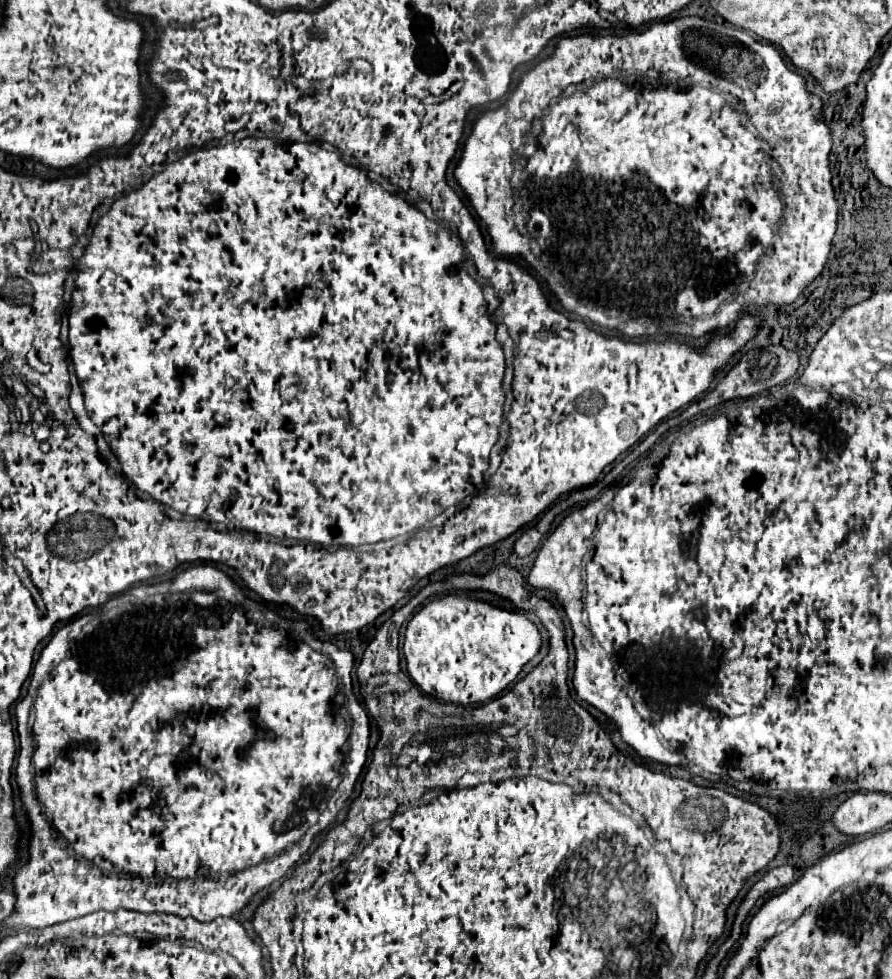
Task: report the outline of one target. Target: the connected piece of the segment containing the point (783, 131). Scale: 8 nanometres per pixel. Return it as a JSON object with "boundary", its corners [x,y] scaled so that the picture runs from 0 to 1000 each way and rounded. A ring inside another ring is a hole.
{"boundary":[[[768,16],[768,18],[757,18],[757,20],[750,20],[750,22],[739,22],[739,25],[732,25],[732,27],[730,27],[730,29],[725,29],[725,31],[723,31],[723,33],[705,33],[705,35],[701,35],[701,37],[689,37],[689,35],[685,35],[685,37],[645,37],[645,39],[629,39],[629,41],[627,41],[627,45],[624,45],[624,49],[622,49],[622,53],[620,53],[620,57],[618,57],[618,59],[613,59],[613,61],[609,61],[609,63],[604,63],[604,67],[602,67],[602,69],[600,69],[600,72],[598,72],[598,74],[593,74],[593,76],[589,76],[589,78],[586,78],[586,80],[584,80],[584,84],[582,84],[582,88],[580,88],[580,90],[577,90],[577,92],[575,92],[575,96],[573,96],[573,102],[571,102],[571,104],[568,104],[568,106],[564,106],[564,108],[562,108],[562,110],[557,110],[557,112],[553,112],[553,114],[546,114],[546,116],[541,116],[541,121],[535,121],[535,123],[533,123],[533,129],[530,129],[530,135],[528,135],[528,139],[526,139],[526,141],[524,141],[524,145],[521,145],[521,151],[519,151],[519,159],[517,159],[517,163],[515,163],[515,168],[512,168],[512,172],[510,172],[510,184],[512,184],[512,186],[515,186],[515,190],[517,190],[517,192],[519,192],[519,196],[521,196],[521,198],[524,198],[524,202],[526,202],[526,206],[528,206],[528,210],[530,210],[530,212],[533,212],[533,217],[535,217],[535,219],[537,219],[537,223],[539,223],[539,225],[541,225],[541,227],[546,227],[546,231],[548,231],[548,239],[550,239],[550,243],[553,243],[553,247],[555,247],[555,249],[553,249],[553,251],[555,251],[555,259],[559,259],[559,261],[584,261],[584,264],[586,264],[586,266],[589,266],[589,268],[591,268],[591,270],[593,270],[593,272],[595,272],[595,274],[598,274],[598,276],[600,276],[600,278],[602,278],[602,282],[604,282],[604,284],[607,284],[607,286],[609,286],[609,288],[611,288],[611,290],[613,290],[613,292],[615,292],[615,296],[618,296],[618,298],[620,298],[620,300],[622,300],[622,302],[624,302],[624,306],[627,306],[627,308],[629,308],[629,313],[631,313],[631,315],[633,315],[633,317],[636,317],[636,319],[638,319],[638,321],[640,321],[640,323],[645,323],[645,325],[651,325],[651,327],[656,327],[656,329],[663,329],[663,331],[667,331],[667,333],[672,333],[672,335],[678,335],[678,337],[692,337],[692,339],[696,339],[696,341],[698,341],[698,343],[703,343],[703,345],[710,345],[710,347],[723,347],[723,345],[741,345],[741,343],[748,343],[748,341],[754,341],[754,343],[759,343],[759,341],[763,341],[763,343],[777,343],[777,345],[781,345],[781,343],[788,343],[788,341],[793,341],[793,339],[795,339],[795,337],[802,337],[802,335],[813,335],[813,333],[817,333],[817,331],[820,331],[820,329],[824,329],[824,327],[826,327],[826,325],[828,325],[828,321],[831,321],[831,319],[833,319],[833,317],[835,317],[835,315],[837,315],[837,313],[842,313],[842,311],[846,311],[846,315],[851,315],[851,313],[855,313],[855,311],[860,311],[860,308],[867,308],[867,311],[885,311],[885,308],[889,308],[889,306],[891,306],[891,304],[893,304],[893,302],[896,302],[896,300],[898,300],[898,298],[900,298],[900,296],[902,296],[902,290],[907,290],[907,288],[911,288],[911,286],[914,286],[914,284],[916,284],[916,282],[918,282],[918,280],[920,280],[920,276],[923,276],[923,272],[925,272],[925,268],[927,268],[927,261],[929,261],[929,255],[932,255],[932,245],[934,245],[934,241],[936,241],[936,235],[938,235],[938,206],[936,206],[936,200],[934,200],[934,190],[932,190],[932,176],[929,176],[929,163],[927,163],[927,161],[929,161],[929,155],[932,155],[932,139],[929,139],[929,131],[927,131],[927,129],[925,129],[925,127],[923,127],[923,125],[920,125],[920,121],[918,121],[918,118],[920,118],[920,102],[918,102],[918,100],[916,100],[916,98],[911,98],[911,96],[907,96],[907,92],[905,92],[905,88],[902,88],[902,82],[900,82],[900,80],[898,80],[898,78],[896,78],[896,74],[893,74],[893,72],[889,72],[889,69],[885,69],[885,67],[880,67],[880,63],[878,63],[878,59],[876,59],[876,55],[873,55],[873,53],[871,53],[871,51],[869,51],[869,49],[867,49],[867,47],[864,47],[864,45],[860,45],[860,43],[851,43],[851,41],[849,41],[849,39],[844,39],[844,35],[840,35],[840,33],[835,33],[835,31],[831,31],[831,29],[826,29],[826,27],[820,27],[820,25],[802,25],[802,22],[795,22],[795,20],[788,20],[788,18],[781,18],[781,16]],[[638,88],[645,88],[645,96],[640,96],[640,98],[636,98],[636,100],[629,100],[629,102],[627,102],[627,104],[624,104],[624,106],[622,106],[622,104],[623,104],[623,101],[624,101],[624,100],[626,100],[626,99],[627,99],[627,98],[631,98],[631,94],[633,94],[633,92],[636,92],[636,90],[638,90]],[[821,104],[828,104],[828,106],[831,106],[831,108],[833,108],[833,112],[835,112],[835,114],[834,114],[834,113],[833,113],[833,117],[834,117],[834,120],[835,120],[835,123],[833,123],[833,125],[832,125],[832,128],[833,128],[833,129],[831,129],[831,121],[828,121],[828,114],[826,114],[826,112],[824,112],[824,110],[822,110],[822,108],[815,108],[815,107],[820,107],[820,106],[821,106]],[[609,114],[613,114],[613,118],[611,118],[611,121],[609,121],[609,125],[607,125],[607,127],[602,127],[602,129],[600,129],[600,131],[598,131],[598,135],[600,135],[600,139],[599,139],[599,138],[598,138],[598,136],[596,136],[596,127],[600,127],[600,123],[604,123],[604,118],[609,118]],[[855,143],[858,143],[858,145],[860,145],[860,147],[862,147],[862,157],[864,157],[864,159],[867,159],[867,161],[869,161],[869,163],[871,163],[871,168],[873,168],[873,174],[869,174],[869,182],[871,182],[871,192],[869,192],[869,184],[867,184],[867,180],[864,180],[864,170],[862,170],[862,159],[860,159],[860,155],[858,155],[858,153],[855,153]],[[585,154],[586,154],[586,180],[589,180],[589,182],[591,182],[591,184],[595,184],[595,188],[598,188],[598,190],[595,190],[595,192],[591,192],[591,194],[586,194],[586,192],[577,192],[577,190],[573,190],[573,176],[575,176],[575,172],[577,172],[577,158],[582,158],[582,161],[585,161],[585,160],[584,160],[584,158],[583,158],[583,157],[584,157],[584,155],[585,155]],[[582,204],[584,204],[584,212],[582,212],[582,219],[580,219],[580,221],[584,221],[584,223],[586,223],[586,225],[589,225],[589,235],[584,235],[584,237],[589,237],[589,239],[584,239],[584,237],[582,237],[582,235],[580,235],[580,227],[577,227],[577,217],[575,217],[575,215],[577,215],[577,208],[582,208]]]}

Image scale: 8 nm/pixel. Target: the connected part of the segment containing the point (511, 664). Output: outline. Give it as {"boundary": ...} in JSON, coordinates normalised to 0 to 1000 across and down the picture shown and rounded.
{"boundary":[[[503,607],[472,621],[454,644],[452,668],[463,697],[481,711],[524,721],[562,709],[607,660],[602,641],[586,627],[566,625],[528,609]]]}

